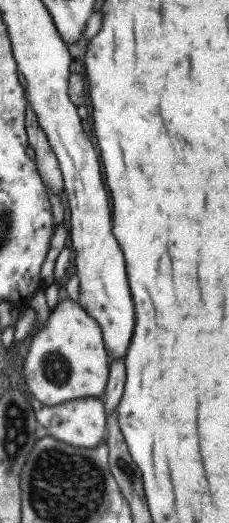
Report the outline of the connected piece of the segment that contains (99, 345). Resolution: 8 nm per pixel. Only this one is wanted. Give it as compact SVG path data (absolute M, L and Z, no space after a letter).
M69 298L58 300L47 320L33 331L21 368L21 380L26 384L28 394L45 406L61 405L83 397L101 398L108 379L108 352L103 346L100 326L77 302Z

